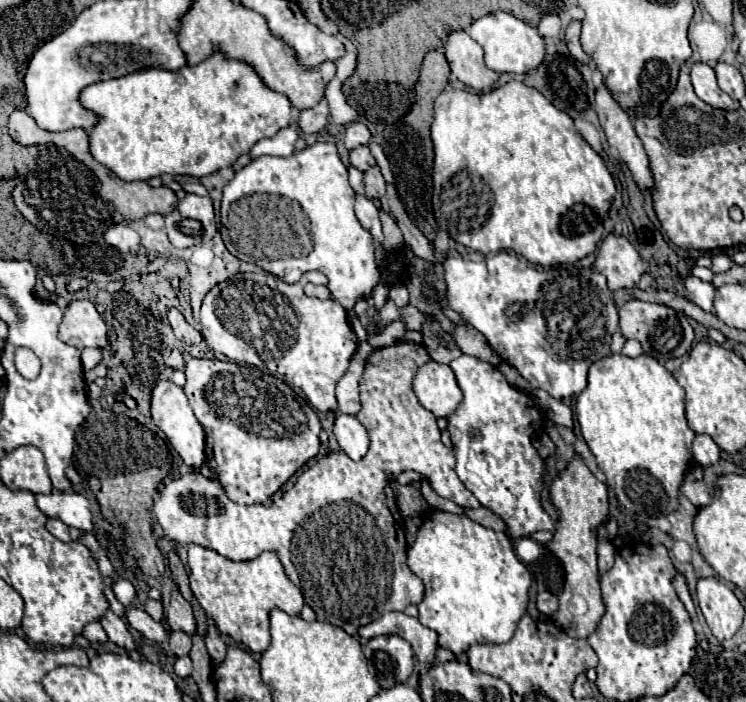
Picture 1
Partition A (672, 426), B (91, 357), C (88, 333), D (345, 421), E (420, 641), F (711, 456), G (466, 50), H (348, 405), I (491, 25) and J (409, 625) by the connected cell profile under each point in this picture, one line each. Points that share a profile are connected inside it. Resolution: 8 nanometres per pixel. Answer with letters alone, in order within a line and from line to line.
A
B
C
D
E J
F
G
H
I

